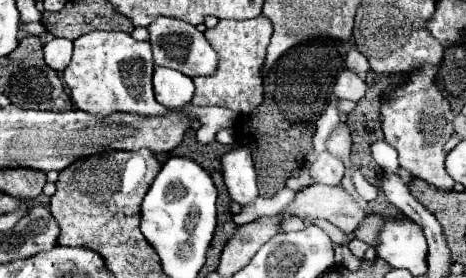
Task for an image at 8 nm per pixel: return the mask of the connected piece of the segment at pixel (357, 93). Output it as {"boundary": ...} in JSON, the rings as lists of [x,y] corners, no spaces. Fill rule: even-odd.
{"boundary":[[[343,70],[333,86],[333,92],[337,98],[345,98],[345,100],[361,100],[365,94],[365,82],[361,76],[353,74],[351,70]]]}

